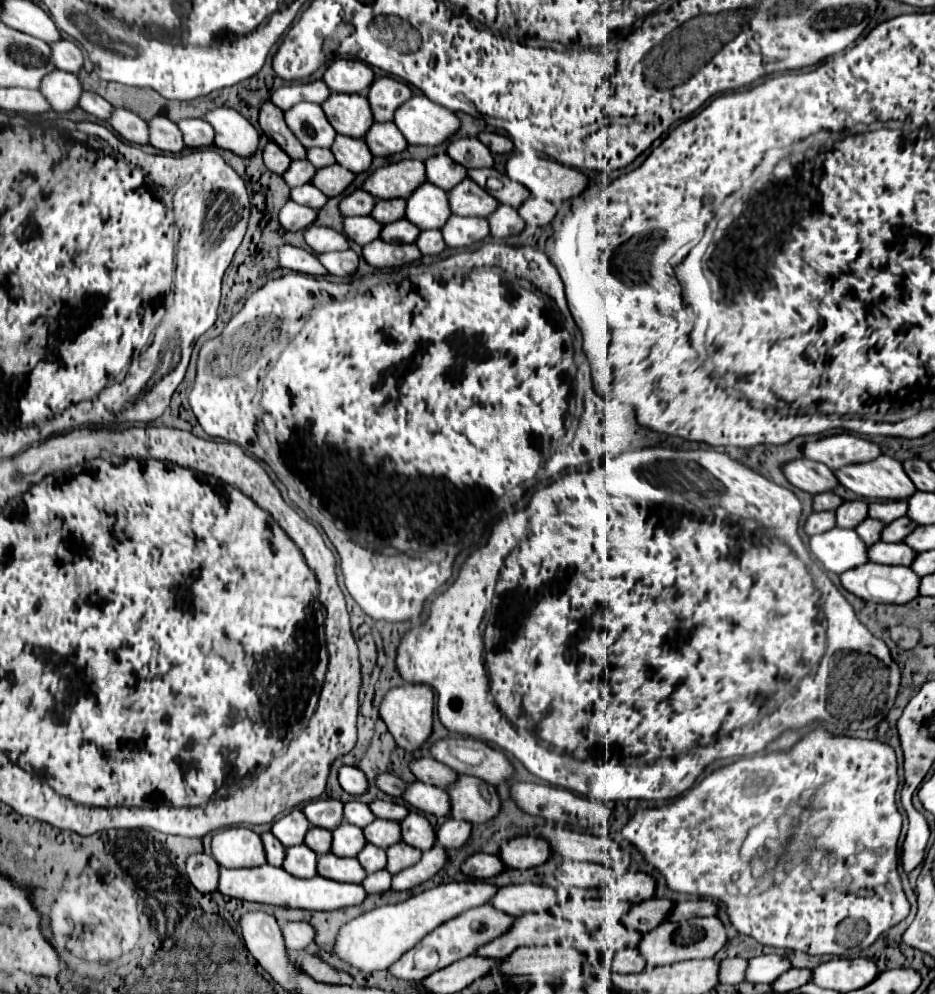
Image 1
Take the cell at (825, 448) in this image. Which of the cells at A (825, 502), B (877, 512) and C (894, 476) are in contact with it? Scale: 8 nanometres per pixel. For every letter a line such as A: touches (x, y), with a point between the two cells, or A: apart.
A: apart
B: apart
C: touches (858, 463)

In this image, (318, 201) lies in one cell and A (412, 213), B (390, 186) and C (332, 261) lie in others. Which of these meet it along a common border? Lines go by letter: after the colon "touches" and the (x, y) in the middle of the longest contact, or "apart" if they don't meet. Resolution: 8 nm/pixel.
A: apart
B: apart
C: apart

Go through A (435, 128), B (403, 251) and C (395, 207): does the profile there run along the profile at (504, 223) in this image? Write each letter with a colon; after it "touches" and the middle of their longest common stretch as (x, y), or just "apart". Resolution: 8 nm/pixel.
A: apart
B: apart
C: apart

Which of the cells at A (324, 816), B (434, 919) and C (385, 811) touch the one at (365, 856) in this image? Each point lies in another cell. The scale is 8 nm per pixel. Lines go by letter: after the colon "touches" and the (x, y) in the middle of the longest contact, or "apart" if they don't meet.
A: apart
B: apart
C: apart

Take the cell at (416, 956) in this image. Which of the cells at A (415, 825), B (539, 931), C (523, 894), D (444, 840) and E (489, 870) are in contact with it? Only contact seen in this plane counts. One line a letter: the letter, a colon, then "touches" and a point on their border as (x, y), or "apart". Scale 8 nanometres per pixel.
A: apart
B: touches (495, 938)
C: touches (500, 910)
D: apart
E: apart

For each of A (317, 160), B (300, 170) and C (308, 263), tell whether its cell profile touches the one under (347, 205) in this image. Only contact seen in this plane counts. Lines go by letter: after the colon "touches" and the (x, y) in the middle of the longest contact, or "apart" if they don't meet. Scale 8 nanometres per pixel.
A: apart
B: apart
C: apart

